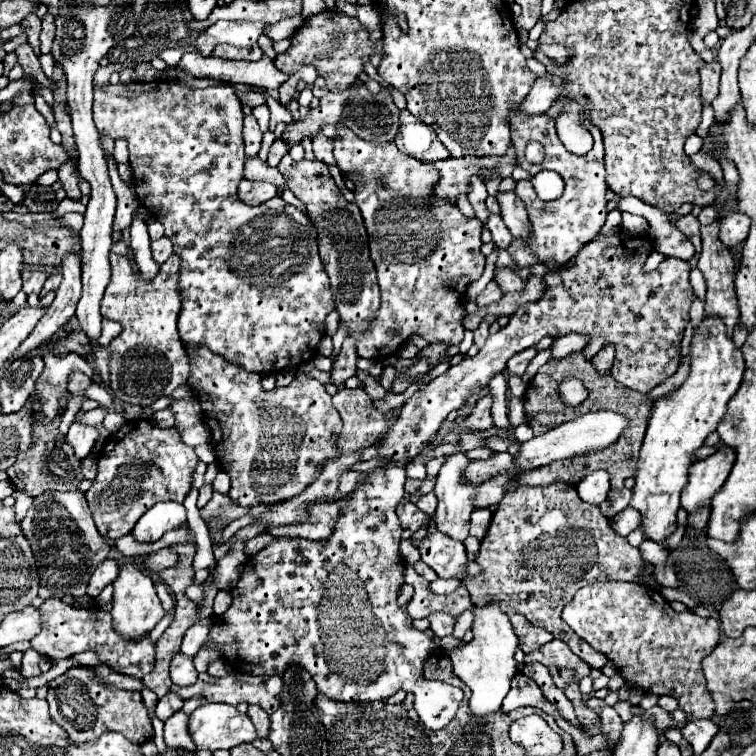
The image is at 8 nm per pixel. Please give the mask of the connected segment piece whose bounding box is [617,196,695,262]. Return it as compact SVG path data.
M634 196L619 197L617 208L621 212L627 212L643 216L647 218L647 222L651 224L651 240L655 244L655 250L659 250L665 256L673 256L679 258L683 262L691 262L691 258L695 258L695 248L689 242L689 238L677 230L677 226L669 220L669 216L665 212L659 212L657 208L645 204Z

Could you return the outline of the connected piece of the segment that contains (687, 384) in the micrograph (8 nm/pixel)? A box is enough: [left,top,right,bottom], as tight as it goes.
[631,316,745,544]

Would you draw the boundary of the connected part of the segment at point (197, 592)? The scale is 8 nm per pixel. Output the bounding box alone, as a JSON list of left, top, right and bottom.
[185,584,203,610]

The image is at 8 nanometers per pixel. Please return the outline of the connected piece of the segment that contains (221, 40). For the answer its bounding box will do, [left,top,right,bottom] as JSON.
[193,20,267,56]

